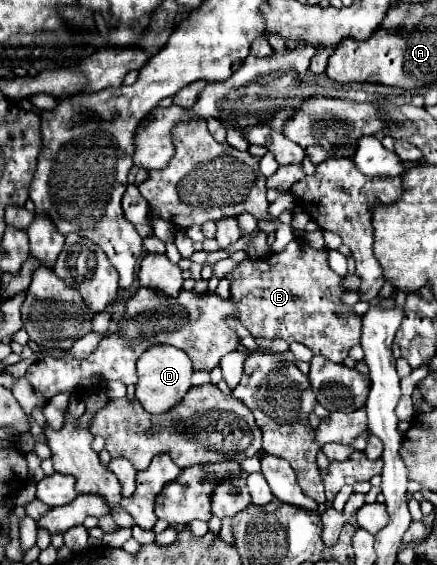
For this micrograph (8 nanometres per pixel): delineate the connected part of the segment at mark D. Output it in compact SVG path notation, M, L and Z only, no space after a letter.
M157 345L139 357L137 373L139 373L139 381L135 385L137 387L137 401L143 405L143 409L147 413L159 415L159 413L171 411L177 403L183 401L187 389L191 387L193 367L191 367L191 359L181 349L175 349L169 345Z

